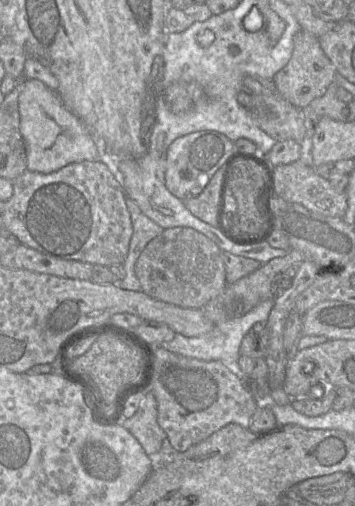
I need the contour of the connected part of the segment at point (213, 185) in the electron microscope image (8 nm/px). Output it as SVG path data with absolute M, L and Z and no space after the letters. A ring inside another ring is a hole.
M220 167L199 195L183 200L186 208L194 216L211 226L216 224L216 214L220 203L220 190L225 173L225 169Z

